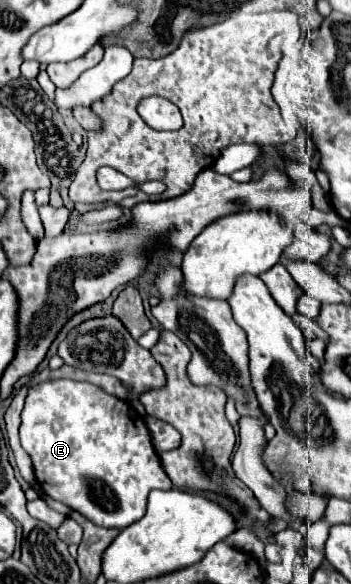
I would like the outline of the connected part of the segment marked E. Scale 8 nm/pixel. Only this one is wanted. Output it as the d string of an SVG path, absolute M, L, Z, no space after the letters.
M57 379L31 387L23 423L19 427L21 447L33 461L35 477L45 495L69 505L99 527L123 529L145 515L147 495L153 489L171 489L171 479L161 467L159 455L151 443L145 419L127 403L87 381Z

